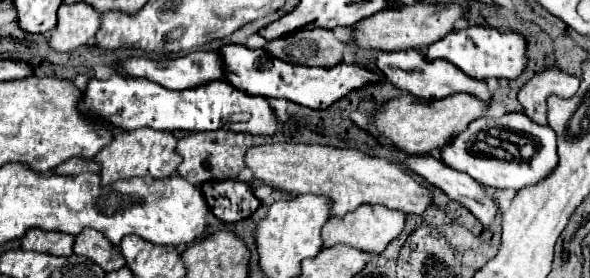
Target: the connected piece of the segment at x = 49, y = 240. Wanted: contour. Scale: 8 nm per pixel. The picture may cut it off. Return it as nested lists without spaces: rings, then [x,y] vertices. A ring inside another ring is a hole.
[[[30,228],[22,238],[22,250],[34,250],[52,256],[70,256],[74,236],[62,232],[48,232],[42,228]]]

